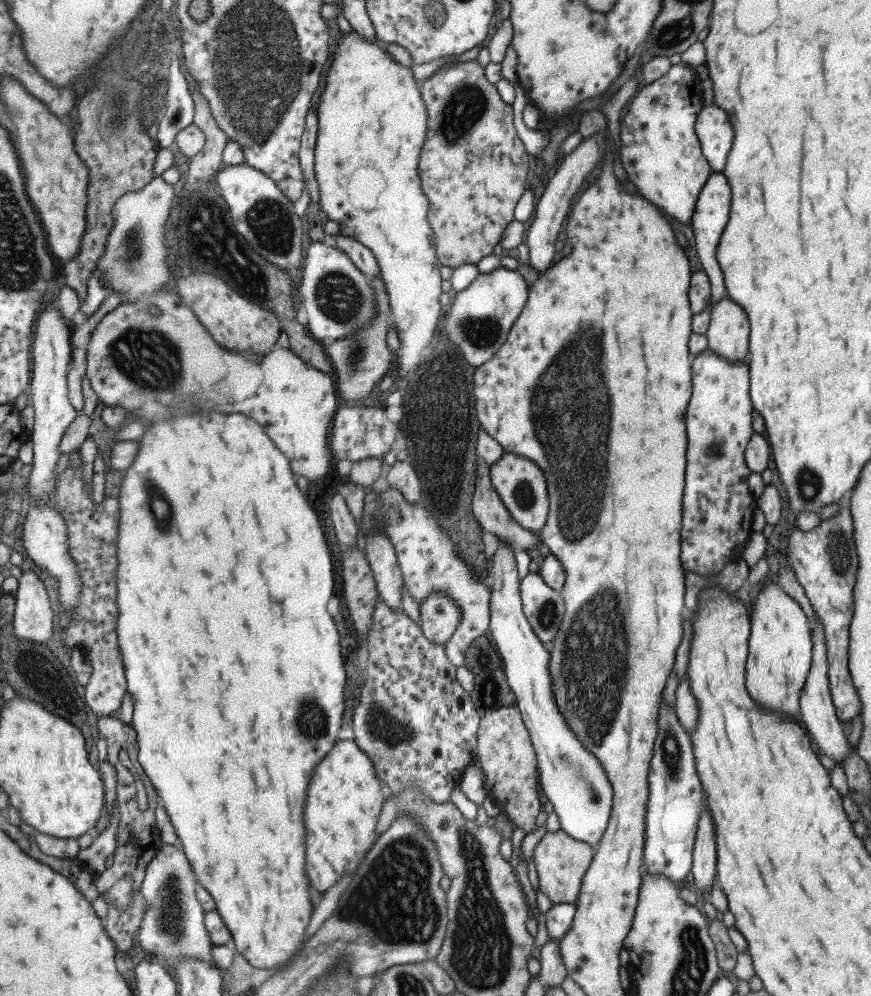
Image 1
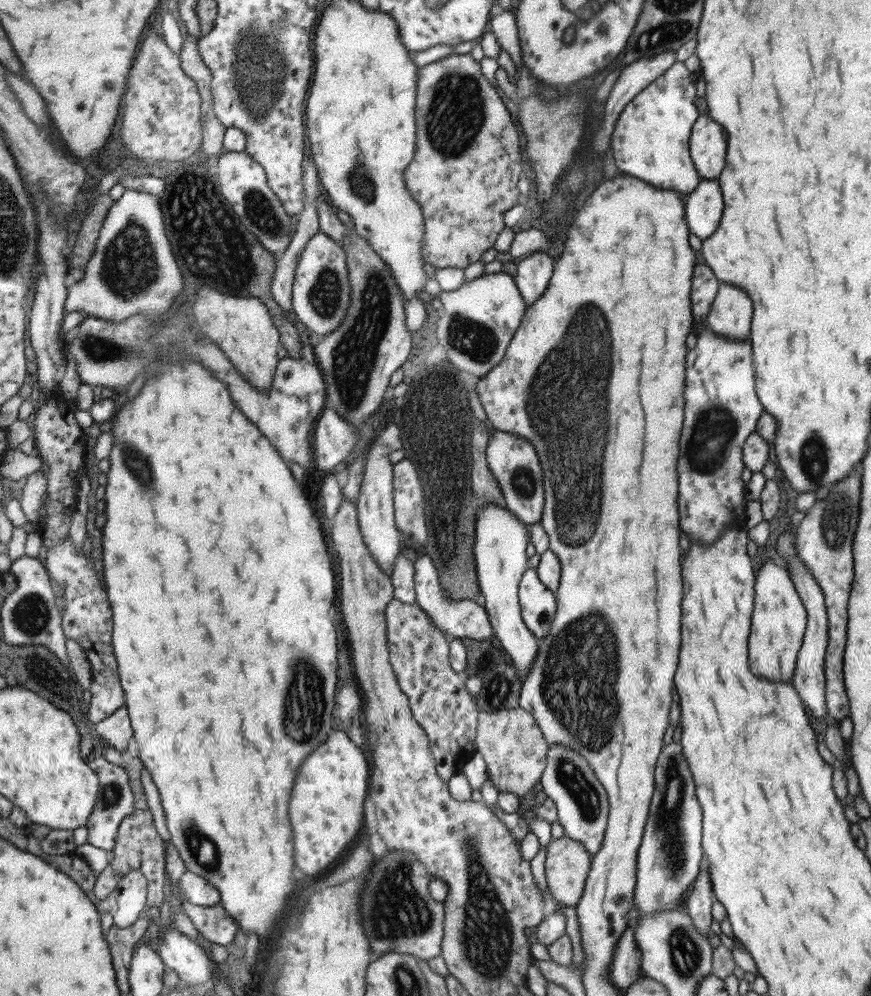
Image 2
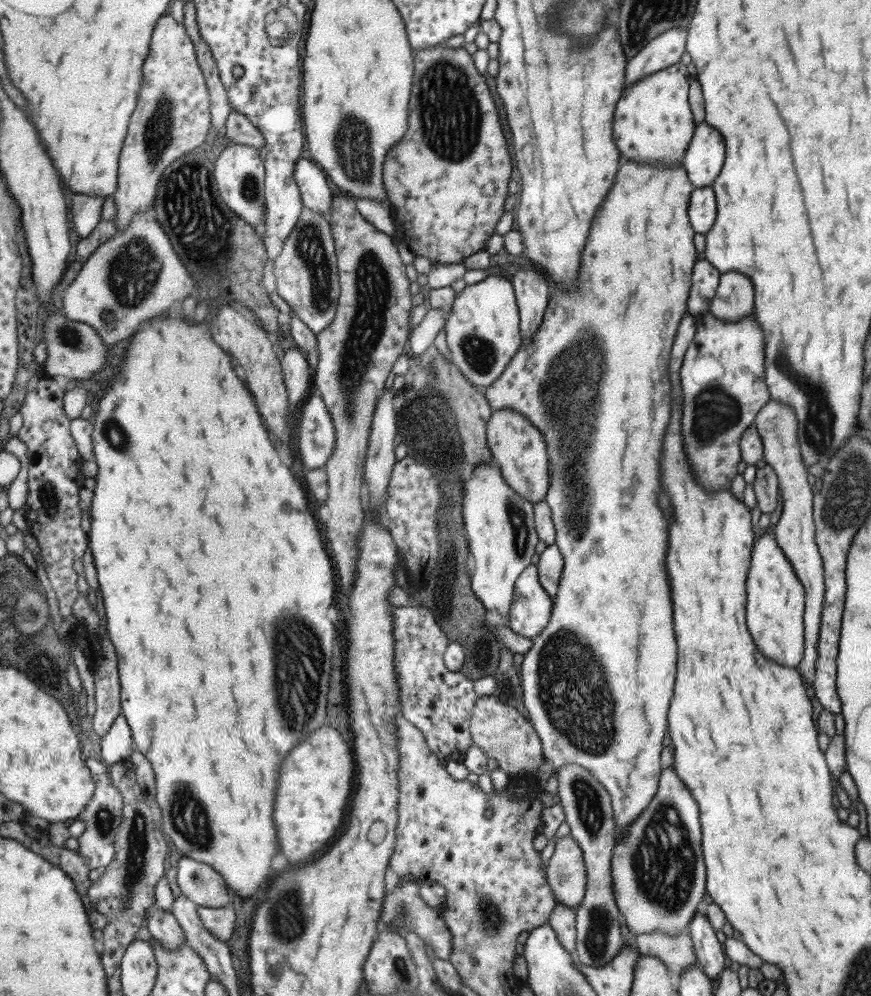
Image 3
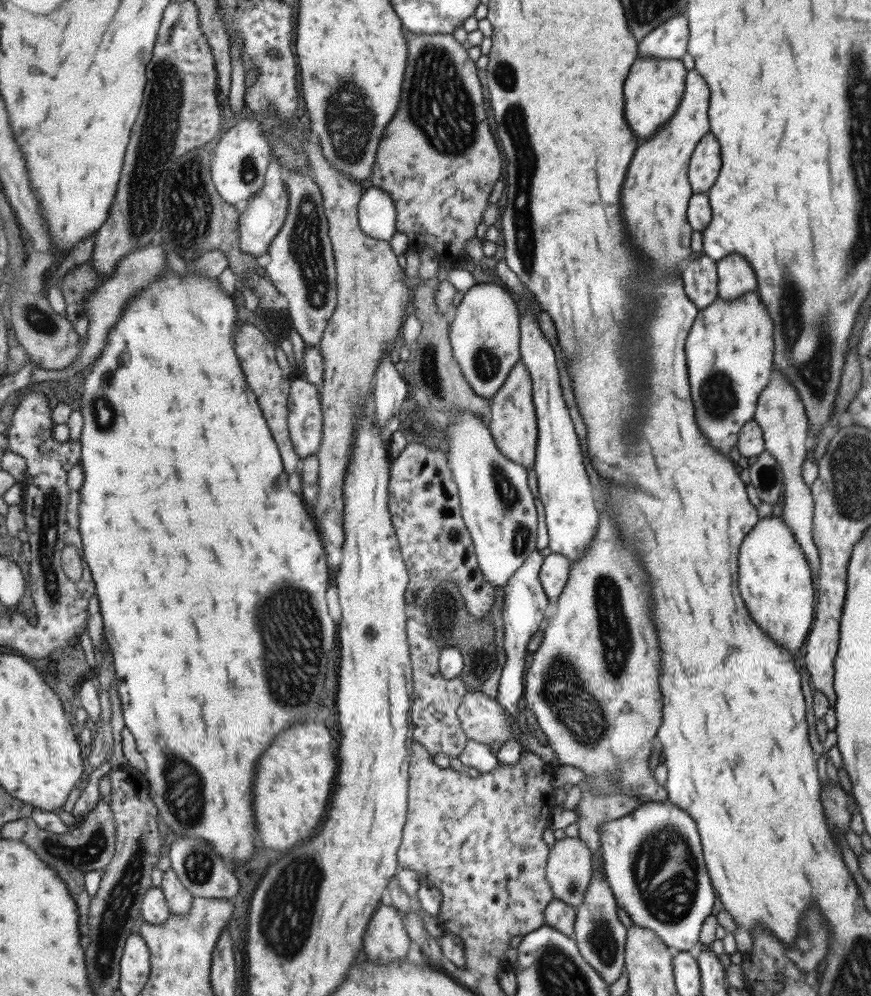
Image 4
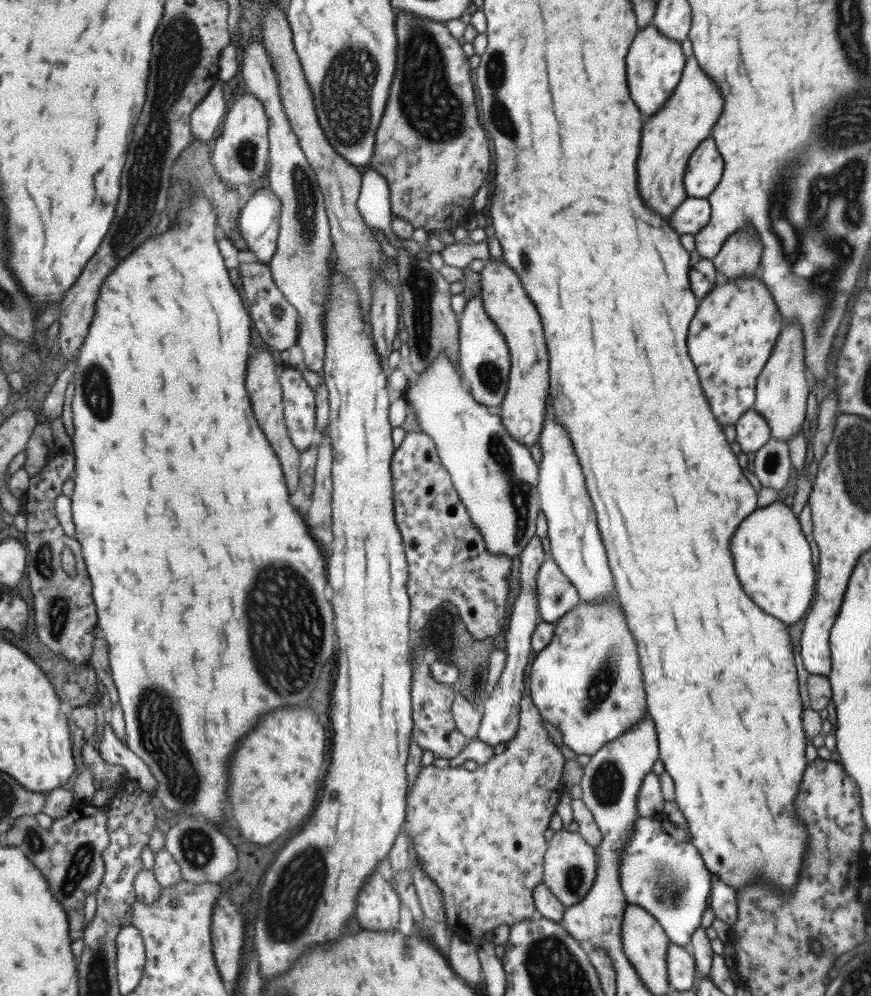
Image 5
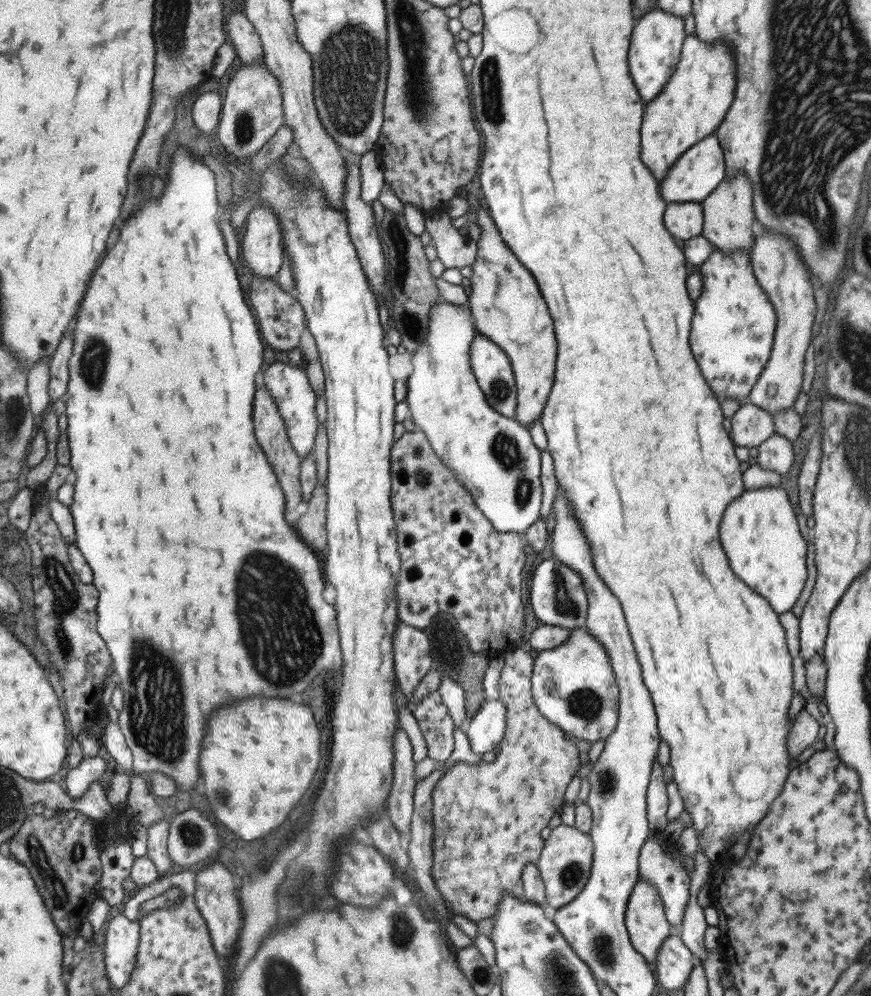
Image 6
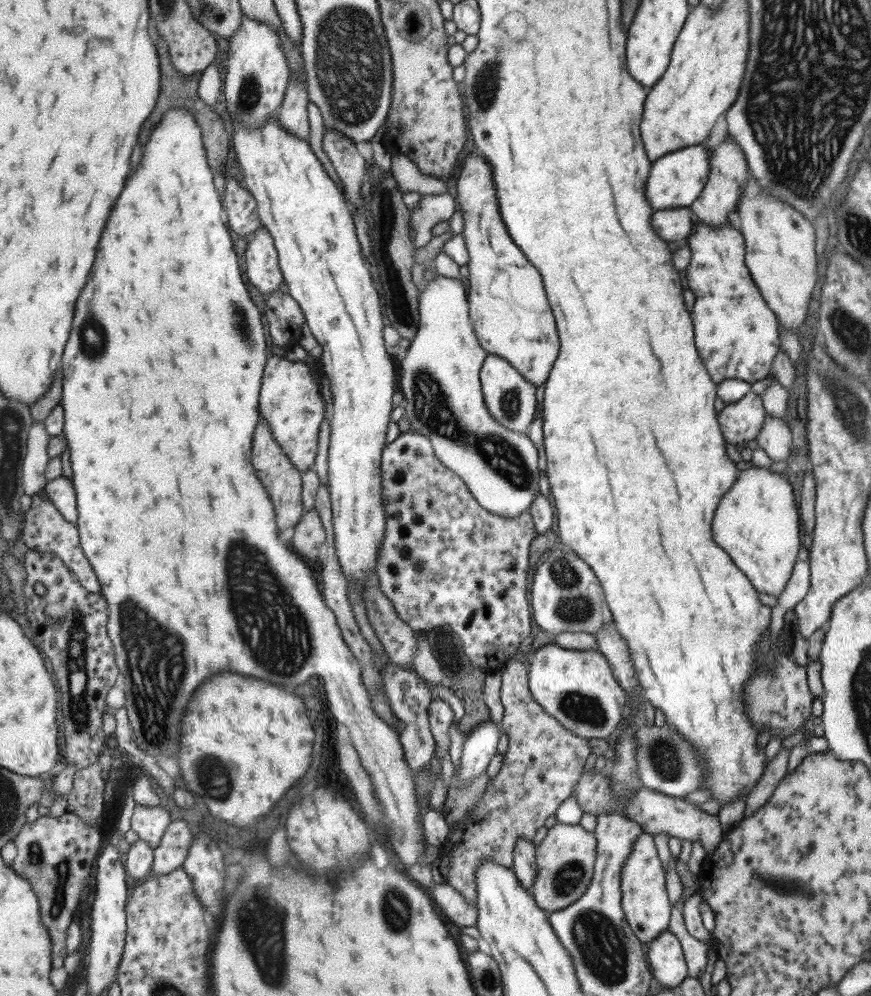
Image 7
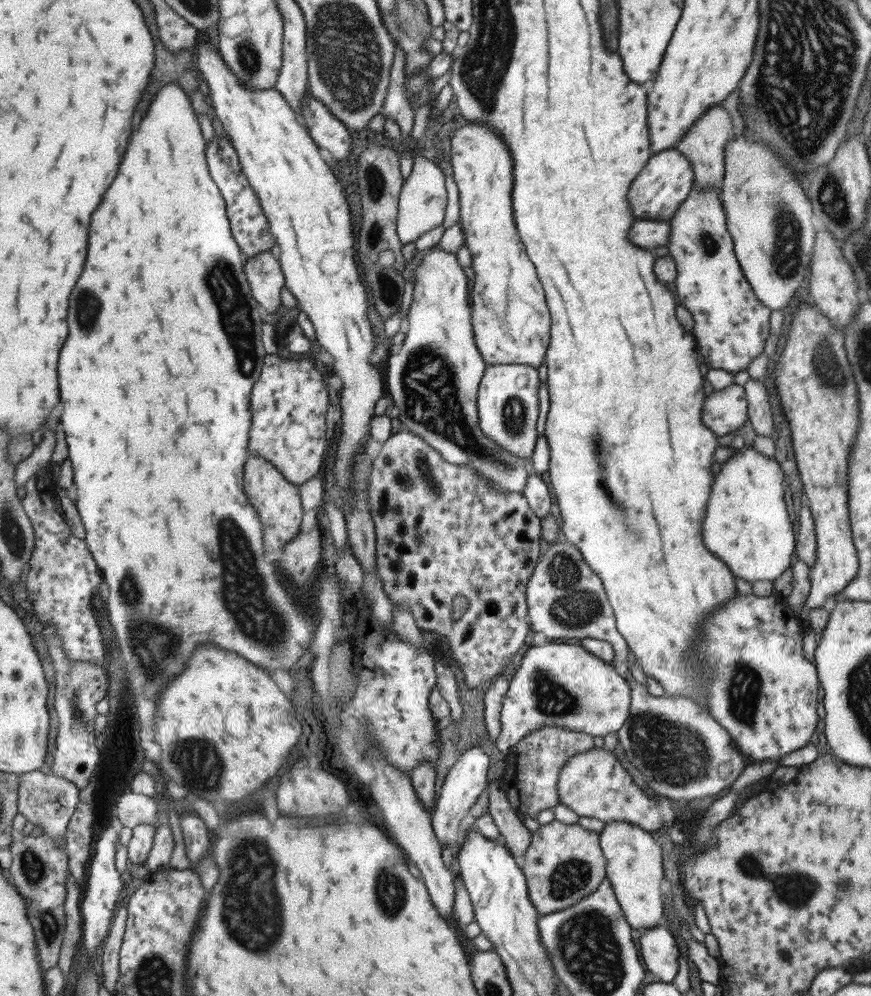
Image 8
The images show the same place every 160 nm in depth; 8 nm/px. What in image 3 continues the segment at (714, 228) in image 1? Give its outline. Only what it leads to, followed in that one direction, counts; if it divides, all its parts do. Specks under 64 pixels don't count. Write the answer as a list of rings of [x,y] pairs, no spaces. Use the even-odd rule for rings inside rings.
[[[710,187],[694,189],[689,196],[686,215],[694,233],[705,235],[715,222],[715,196]]]

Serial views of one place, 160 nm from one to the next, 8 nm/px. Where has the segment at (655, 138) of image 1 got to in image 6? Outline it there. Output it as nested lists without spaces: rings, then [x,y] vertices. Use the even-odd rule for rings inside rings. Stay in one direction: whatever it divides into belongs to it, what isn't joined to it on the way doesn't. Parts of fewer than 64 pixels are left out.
[[[657,6],[634,22],[626,63],[628,76],[631,77],[643,103],[648,103],[655,95],[658,95],[662,86],[667,82],[668,76],[671,76],[679,58],[683,39],[683,19],[676,14],[662,11]]]

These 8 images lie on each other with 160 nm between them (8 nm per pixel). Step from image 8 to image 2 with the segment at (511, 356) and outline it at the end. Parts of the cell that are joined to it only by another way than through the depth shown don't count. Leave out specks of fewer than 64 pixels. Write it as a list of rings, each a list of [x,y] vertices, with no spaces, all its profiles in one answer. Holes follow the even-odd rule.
[[[495,429],[487,448],[488,463],[504,492],[507,506],[525,523],[542,522],[546,507],[546,488],[542,460],[535,445],[521,436]]]

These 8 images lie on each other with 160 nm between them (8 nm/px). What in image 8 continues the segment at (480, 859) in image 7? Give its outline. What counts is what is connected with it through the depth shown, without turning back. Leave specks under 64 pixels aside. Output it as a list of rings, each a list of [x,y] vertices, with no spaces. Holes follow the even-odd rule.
[[[544,726],[534,730],[519,742],[507,757],[507,766],[501,778],[502,789],[508,794],[513,810],[521,817],[537,818],[545,808],[558,804],[559,772],[570,756],[589,750],[593,738],[585,732],[570,731],[563,727]]]

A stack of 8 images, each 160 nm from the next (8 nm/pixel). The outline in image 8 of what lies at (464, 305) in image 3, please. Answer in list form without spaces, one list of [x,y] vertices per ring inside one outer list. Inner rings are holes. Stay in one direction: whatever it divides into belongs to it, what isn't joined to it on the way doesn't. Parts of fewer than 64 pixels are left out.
[[[492,364],[486,368],[478,392],[479,426],[505,450],[530,459],[537,444],[539,424],[539,370],[530,364]]]

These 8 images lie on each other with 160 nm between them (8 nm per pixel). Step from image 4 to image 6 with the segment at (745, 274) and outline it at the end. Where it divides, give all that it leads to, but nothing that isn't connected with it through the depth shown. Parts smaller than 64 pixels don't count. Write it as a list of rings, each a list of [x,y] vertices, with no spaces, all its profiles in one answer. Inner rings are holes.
[[[736,174],[731,180],[722,182],[700,203],[702,208],[703,228],[700,236],[722,253],[743,249],[749,253],[754,236],[751,232],[754,210],[752,209],[752,188],[746,174]]]

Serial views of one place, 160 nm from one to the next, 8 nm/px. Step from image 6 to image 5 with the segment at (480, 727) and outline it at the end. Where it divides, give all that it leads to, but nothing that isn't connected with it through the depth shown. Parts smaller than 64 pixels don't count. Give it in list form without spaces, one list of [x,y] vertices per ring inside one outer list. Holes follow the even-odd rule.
[[[535,535],[527,548],[521,554],[521,591],[516,598],[511,617],[511,626],[506,632],[506,648],[507,664],[501,681],[495,687],[495,690],[488,696],[484,703],[484,712],[482,726],[478,732],[478,739],[497,746],[501,742],[508,743],[515,738],[519,730],[521,718],[521,702],[523,702],[523,688],[525,688],[525,670],[529,666],[529,658],[531,658],[532,636],[538,630],[537,614],[539,614],[537,579],[540,568],[545,563],[545,550],[543,550],[543,542],[541,538]]]

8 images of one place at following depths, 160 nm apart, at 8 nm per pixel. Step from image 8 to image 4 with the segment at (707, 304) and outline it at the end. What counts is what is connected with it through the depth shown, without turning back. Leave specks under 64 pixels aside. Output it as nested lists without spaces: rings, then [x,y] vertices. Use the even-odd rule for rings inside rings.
[[[747,292],[735,300],[716,298],[705,308],[698,309],[684,340],[690,397],[697,430],[707,438],[712,447],[722,452],[727,458],[729,458],[728,453],[731,447],[736,444],[742,424],[752,419],[758,394],[770,379],[773,369],[773,329],[773,321],[757,293]]]

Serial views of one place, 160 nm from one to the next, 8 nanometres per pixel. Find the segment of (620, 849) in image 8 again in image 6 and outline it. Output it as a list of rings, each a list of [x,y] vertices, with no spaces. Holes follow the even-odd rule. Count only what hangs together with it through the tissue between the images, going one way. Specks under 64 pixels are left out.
[[[637,879],[624,913],[624,925],[632,947],[649,963],[656,957],[659,945],[669,934],[669,921],[665,920],[655,887],[646,880]]]

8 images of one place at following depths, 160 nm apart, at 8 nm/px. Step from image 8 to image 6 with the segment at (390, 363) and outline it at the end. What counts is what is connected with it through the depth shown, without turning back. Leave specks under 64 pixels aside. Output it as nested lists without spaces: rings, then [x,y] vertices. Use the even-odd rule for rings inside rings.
[[[441,297],[441,302],[435,304],[430,312],[429,332],[422,345],[414,352],[413,372],[408,380],[408,395],[406,401],[410,406],[410,417],[418,430],[426,432],[427,439],[431,442],[435,452],[443,459],[443,462],[455,471],[455,476],[462,482],[463,486],[474,496],[478,507],[485,513],[488,519],[494,524],[499,532],[518,532],[525,534],[534,526],[541,514],[541,504],[543,504],[543,484],[541,484],[541,450],[537,451],[537,446],[531,438],[531,432],[523,426],[517,419],[503,416],[497,409],[493,408],[487,400],[486,393],[483,392],[478,378],[472,369],[472,344],[476,339],[477,326],[474,324],[474,315],[470,306],[455,306],[449,304]]]

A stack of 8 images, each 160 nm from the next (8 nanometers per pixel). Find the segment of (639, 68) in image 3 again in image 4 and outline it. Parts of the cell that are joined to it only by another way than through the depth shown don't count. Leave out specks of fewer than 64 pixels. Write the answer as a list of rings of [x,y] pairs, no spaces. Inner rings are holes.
[[[677,13],[650,30],[639,42],[637,52],[642,57],[679,59],[686,52],[688,22],[686,15]]]

